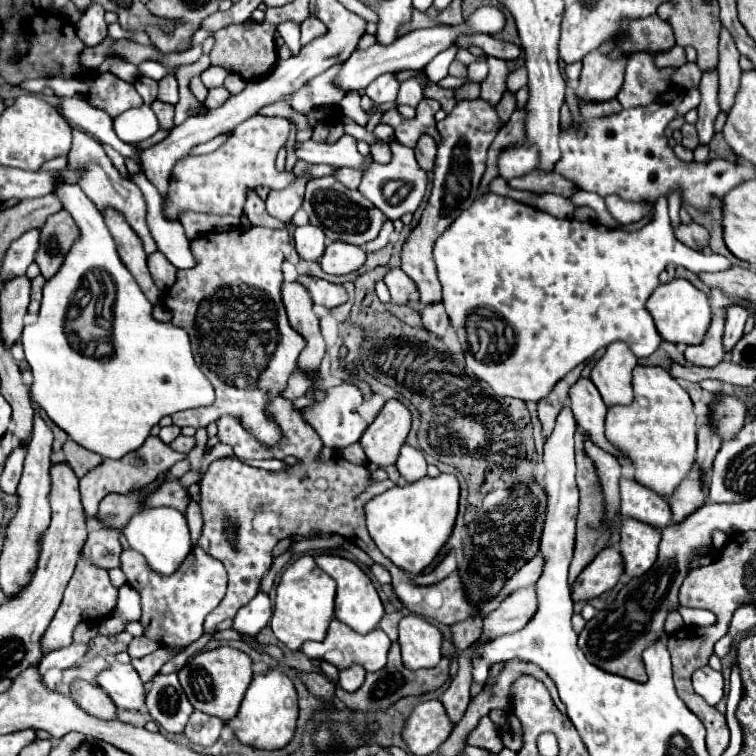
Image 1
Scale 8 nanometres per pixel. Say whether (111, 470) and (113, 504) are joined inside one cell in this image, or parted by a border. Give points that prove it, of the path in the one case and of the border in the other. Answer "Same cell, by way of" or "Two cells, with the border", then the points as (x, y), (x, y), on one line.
Two cells, with the border (96, 519), (100, 501), (106, 495), (110, 493), (128, 495), (129, 492), (136, 491), (137, 488), (149, 485)

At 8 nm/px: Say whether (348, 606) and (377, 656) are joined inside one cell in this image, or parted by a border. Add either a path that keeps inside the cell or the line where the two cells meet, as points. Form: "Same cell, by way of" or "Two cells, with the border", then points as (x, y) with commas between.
Two cells, with the border (334, 617), (347, 624), (357, 634), (365, 635), (379, 627)

